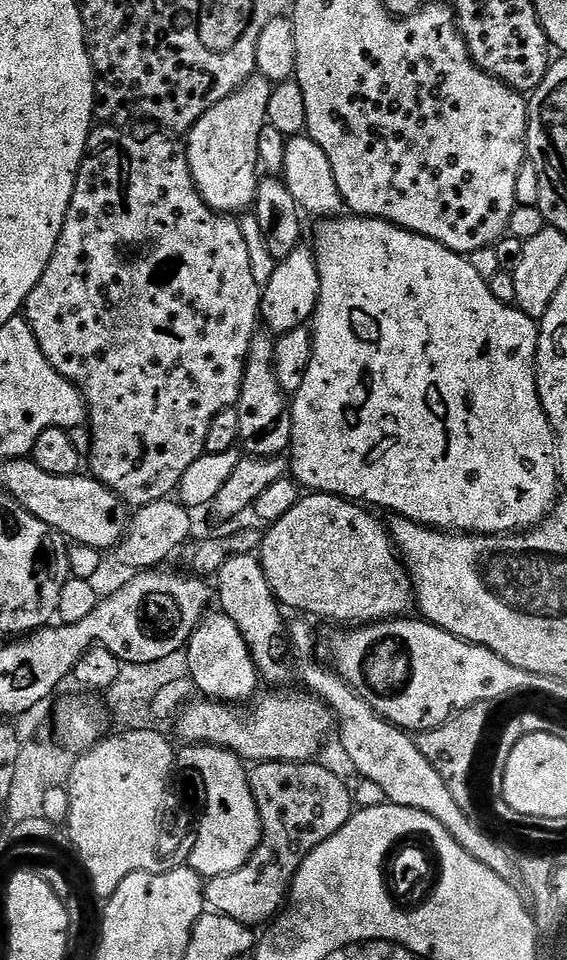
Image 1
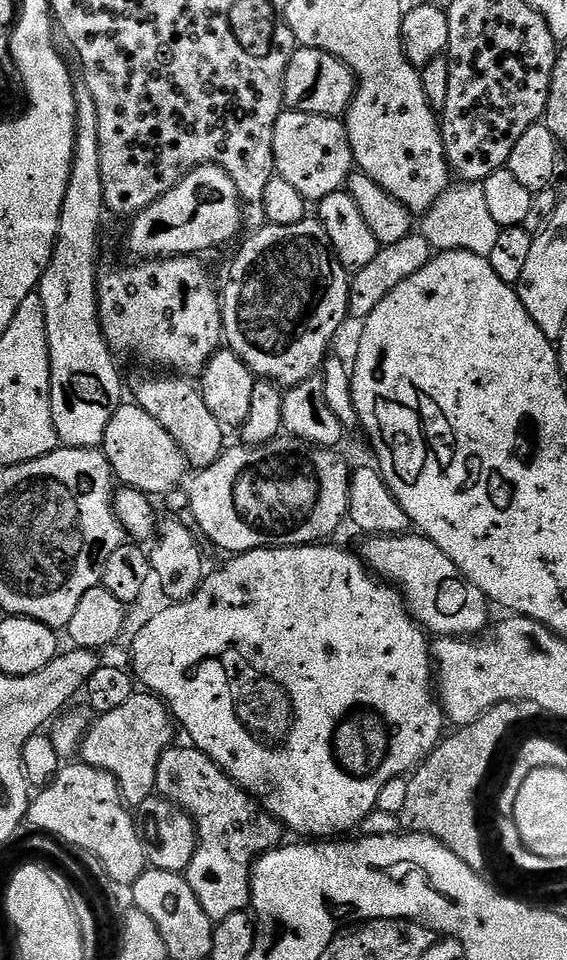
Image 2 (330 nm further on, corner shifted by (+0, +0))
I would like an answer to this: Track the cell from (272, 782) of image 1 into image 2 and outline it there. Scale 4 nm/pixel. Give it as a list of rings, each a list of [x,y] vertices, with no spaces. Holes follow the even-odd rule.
[[[173,746],[164,751],[158,762],[156,782],[160,786],[168,784],[169,790],[172,791],[169,792],[171,799],[177,801],[196,822],[196,849],[194,858],[190,858],[186,879],[202,910],[206,910],[212,921],[219,922],[230,918],[230,914],[245,911],[251,905],[252,869],[265,852],[272,852],[285,843],[286,829],[246,789],[238,787],[209,756],[202,754],[202,750],[194,746],[187,747]]]

